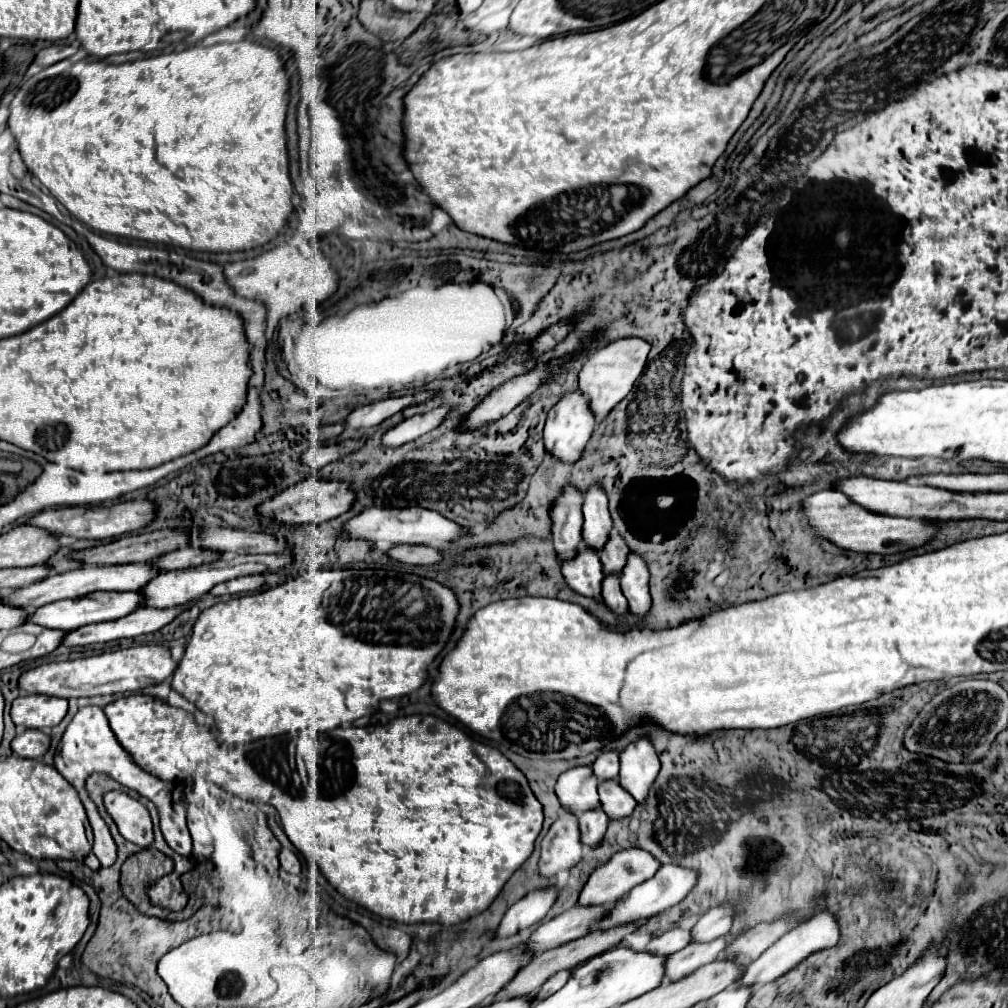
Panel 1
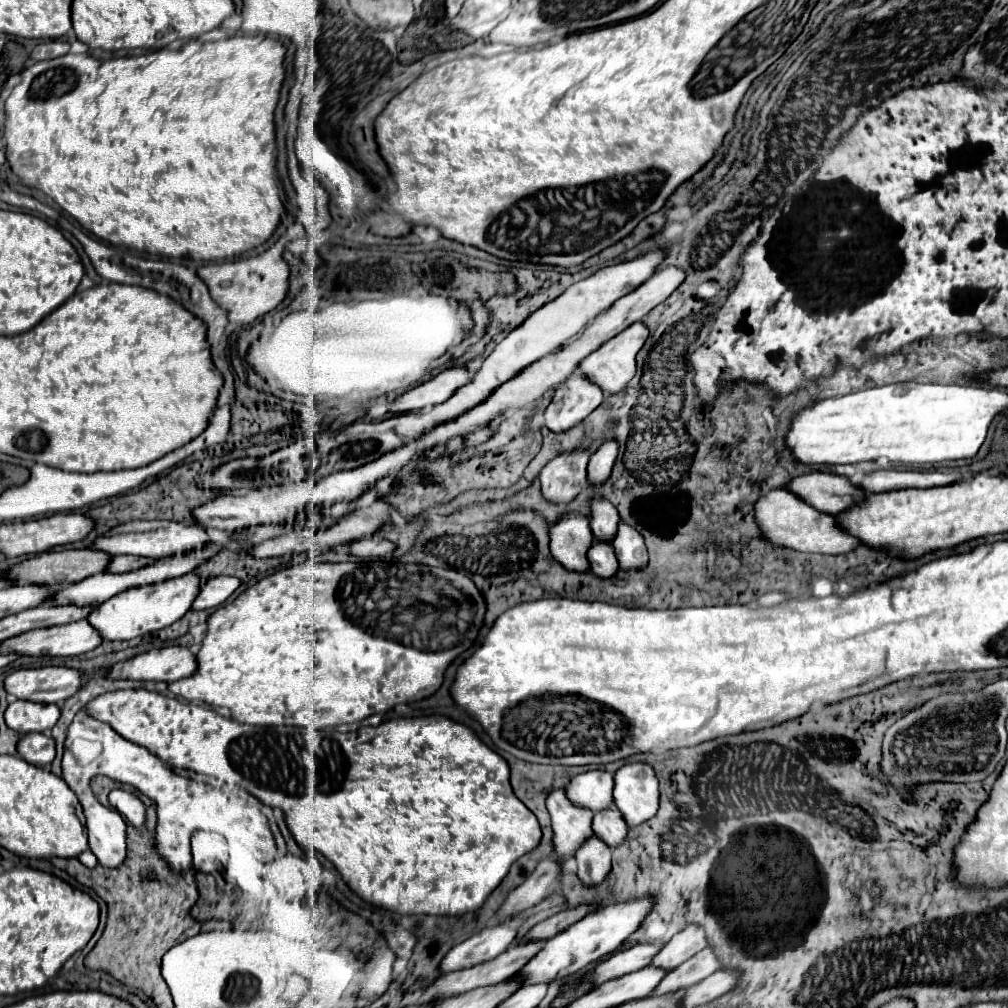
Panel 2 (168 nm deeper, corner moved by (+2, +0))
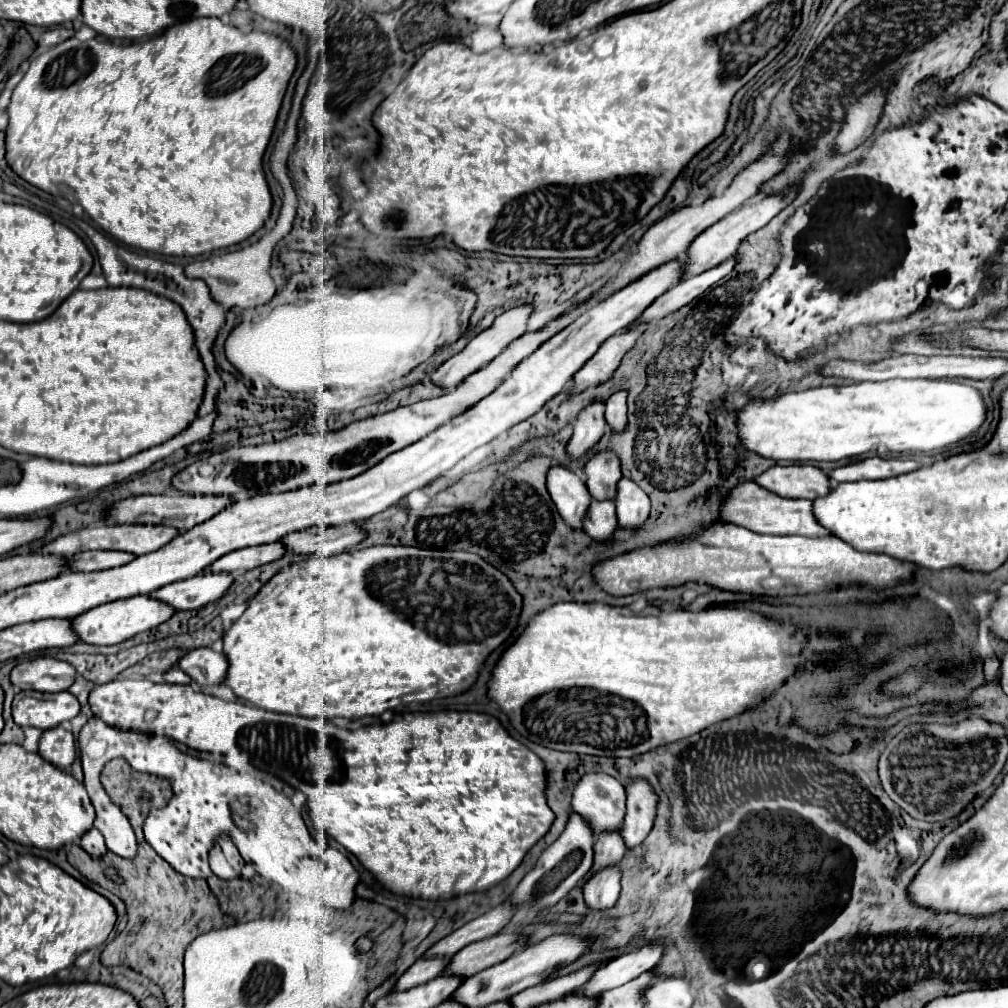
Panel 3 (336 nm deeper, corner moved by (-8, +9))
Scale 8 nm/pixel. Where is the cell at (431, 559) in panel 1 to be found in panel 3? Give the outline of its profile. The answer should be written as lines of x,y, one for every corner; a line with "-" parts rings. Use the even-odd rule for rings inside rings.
347,524
341,528
327,528
327,530
307,528
303,532
287,534
281,542
289,548
289,552
295,554
331,556
361,544
365,538
367,538
365,528
361,528
359,524

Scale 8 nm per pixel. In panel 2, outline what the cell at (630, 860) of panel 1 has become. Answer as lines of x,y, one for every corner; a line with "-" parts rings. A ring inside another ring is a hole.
579,905
579,907
575,907
575,909
565,909
565,911
549,917
549,919
537,923
537,925
525,935
525,939
527,939
527,941
551,939
553,935
561,933
563,929
567,929
569,925
573,925
575,921
579,921
583,915
591,913
593,909
595,909
595,907
583,907
583,905

